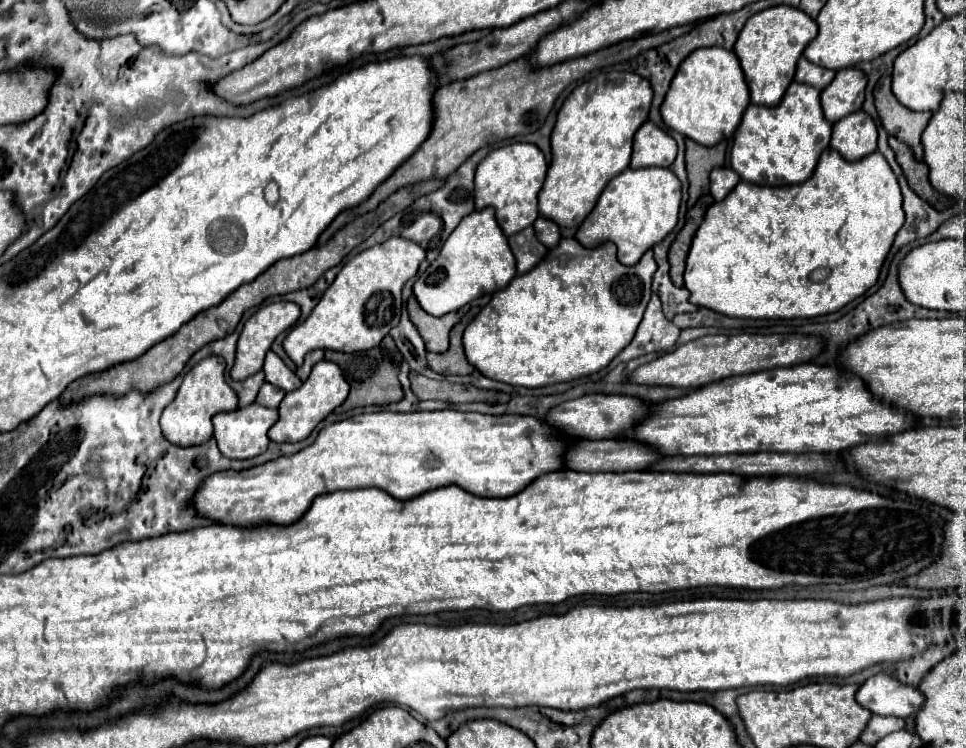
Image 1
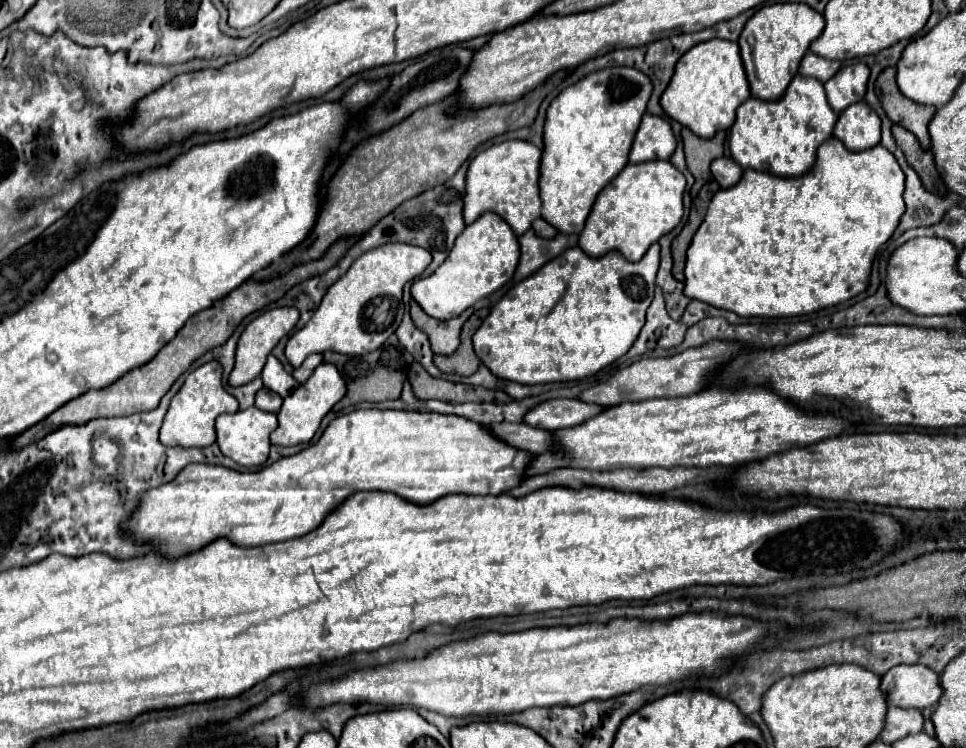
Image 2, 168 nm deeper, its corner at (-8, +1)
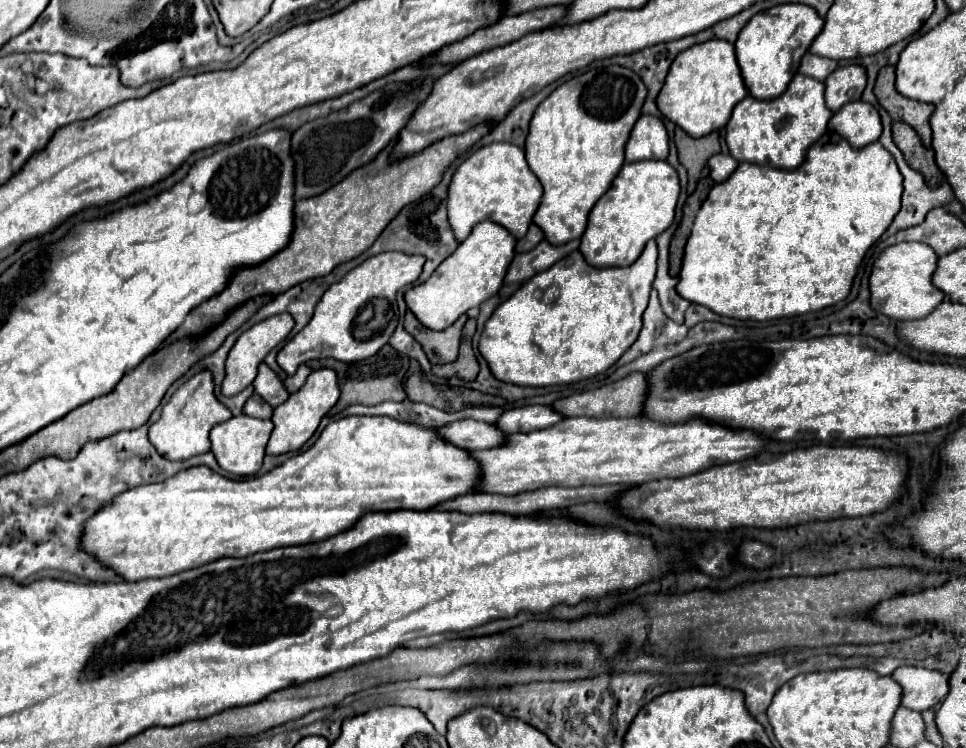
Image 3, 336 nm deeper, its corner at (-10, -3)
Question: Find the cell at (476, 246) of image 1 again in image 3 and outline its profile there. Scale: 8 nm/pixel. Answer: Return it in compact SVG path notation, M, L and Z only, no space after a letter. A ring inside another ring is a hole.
M488 220L476 224L470 236L456 248L456 252L452 252L452 256L448 256L448 260L436 268L436 272L426 282L412 286L404 294L406 306L426 328L448 328L458 316L466 314L474 306L480 306L500 290L506 270L514 258L514 246L516 238L500 224Z

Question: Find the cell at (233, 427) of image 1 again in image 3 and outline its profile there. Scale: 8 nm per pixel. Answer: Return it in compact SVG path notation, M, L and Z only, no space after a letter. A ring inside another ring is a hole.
M244 414L234 416L222 424L216 424L210 430L210 442L212 442L210 452L216 456L216 462L220 464L222 470L236 474L236 476L252 476L262 466L264 448L266 448L272 428L274 426L270 420L258 420L258 418L250 418Z

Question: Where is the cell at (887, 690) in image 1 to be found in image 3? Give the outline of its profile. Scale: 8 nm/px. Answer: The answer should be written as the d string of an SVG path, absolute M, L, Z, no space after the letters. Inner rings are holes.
M900 666L892 678L902 686L902 706L922 712L942 702L948 694L948 676L938 670Z

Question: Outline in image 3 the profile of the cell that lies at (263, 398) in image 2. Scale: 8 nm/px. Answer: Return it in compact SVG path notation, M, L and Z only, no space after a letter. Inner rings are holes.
M252 396L252 398L248 398L248 402L244 404L244 410L242 410L244 414L248 414L248 416L252 416L252 418L264 418L264 420L268 420L270 416L272 416L272 406L270 404L266 404L260 396Z

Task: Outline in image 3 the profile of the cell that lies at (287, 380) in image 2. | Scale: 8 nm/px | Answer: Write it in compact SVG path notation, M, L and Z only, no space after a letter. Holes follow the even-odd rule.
M260 364L258 376L254 378L252 386L254 386L254 392L256 392L258 396L262 396L272 408L278 406L278 404L282 404L282 402L290 396L290 394L286 392L284 384L278 380L278 376L276 376L266 364Z

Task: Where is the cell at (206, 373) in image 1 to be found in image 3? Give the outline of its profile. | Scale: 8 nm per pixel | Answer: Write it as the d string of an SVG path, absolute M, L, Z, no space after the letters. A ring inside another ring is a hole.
M202 370L194 374L190 380L186 380L168 400L168 404L162 408L162 416L158 422L150 426L148 438L152 446L160 452L160 456L168 460L188 460L192 456L204 454L210 450L210 438L208 432L212 426L230 420L230 410L220 404L214 396L214 382L212 374L208 370Z

